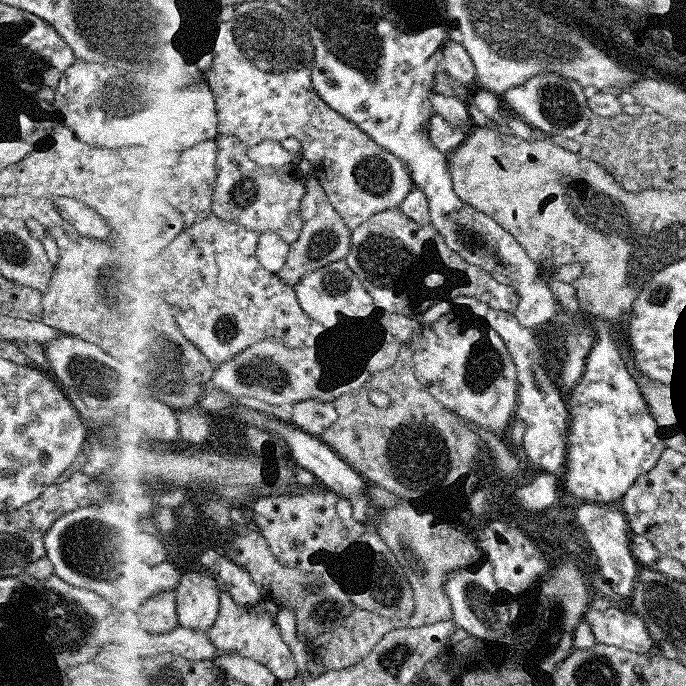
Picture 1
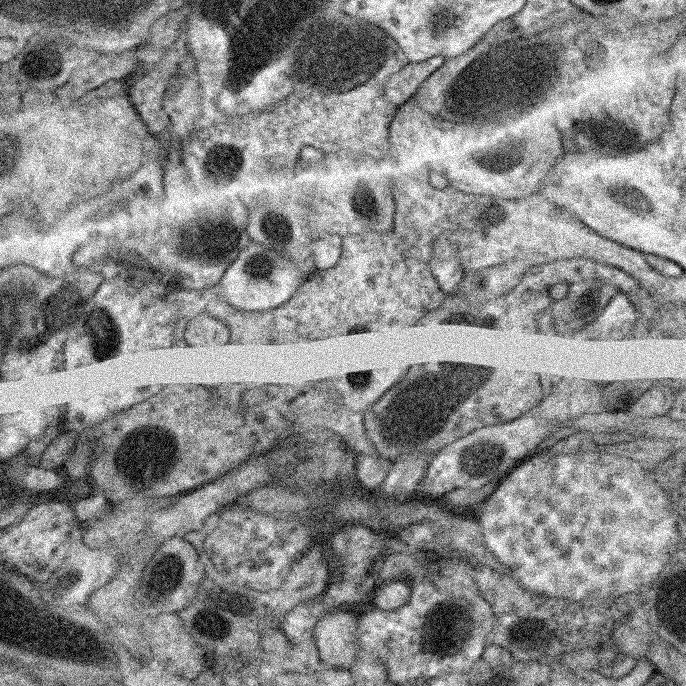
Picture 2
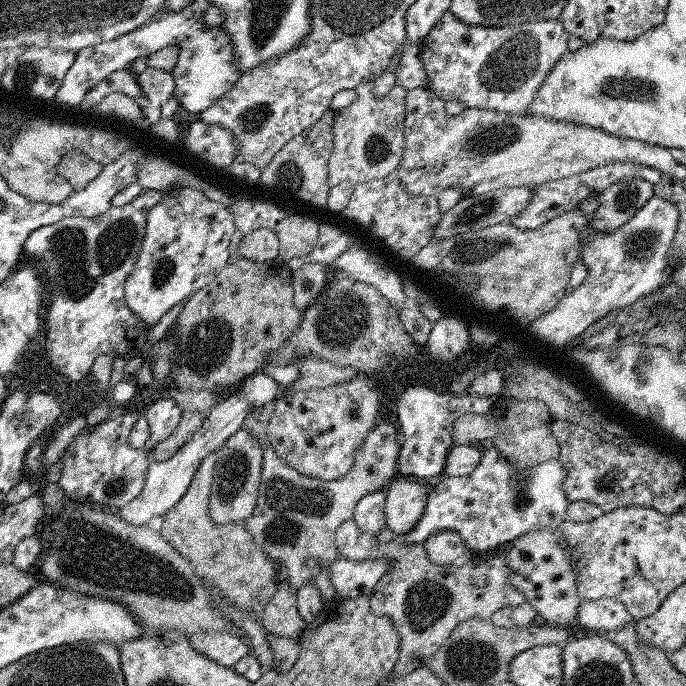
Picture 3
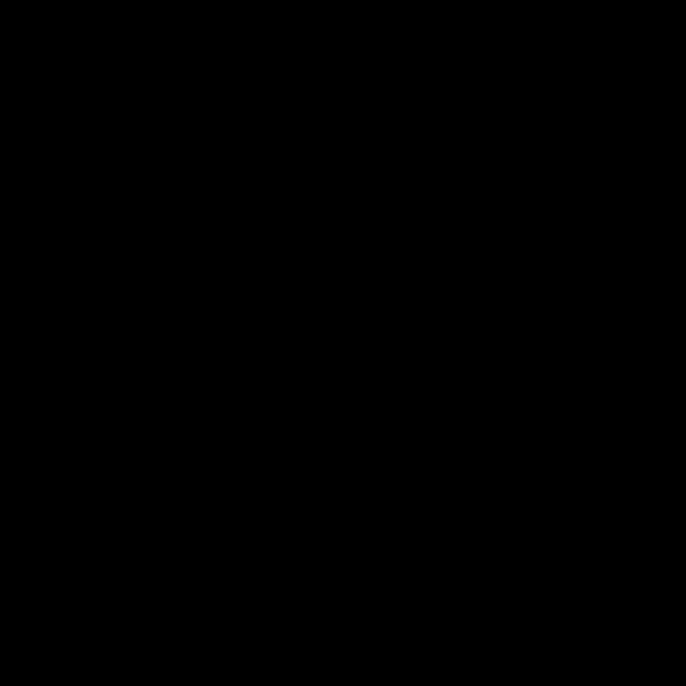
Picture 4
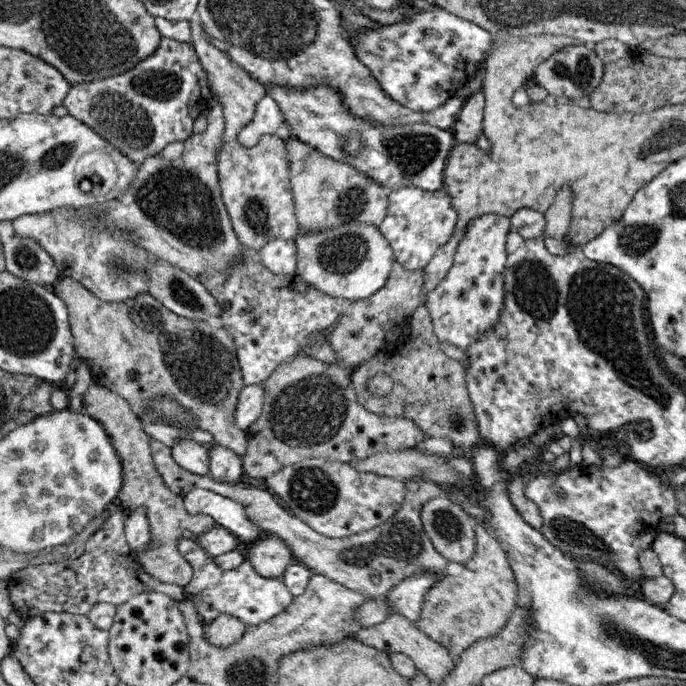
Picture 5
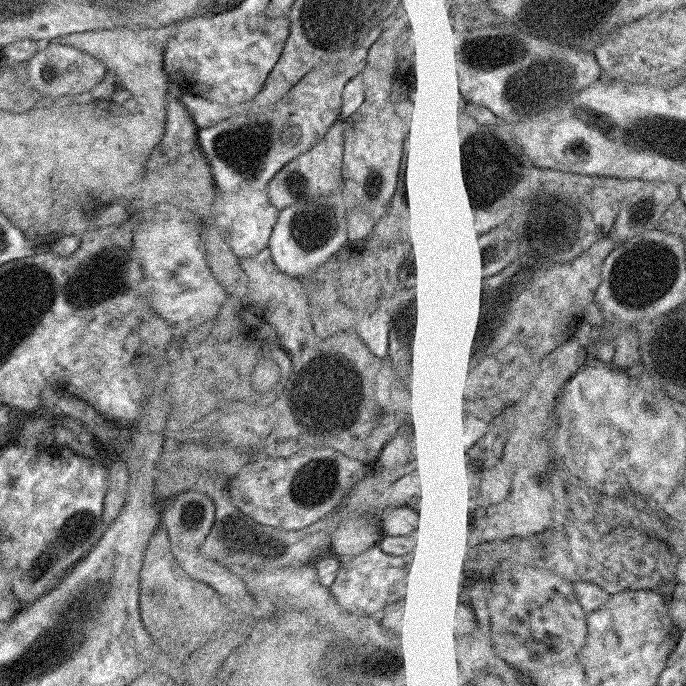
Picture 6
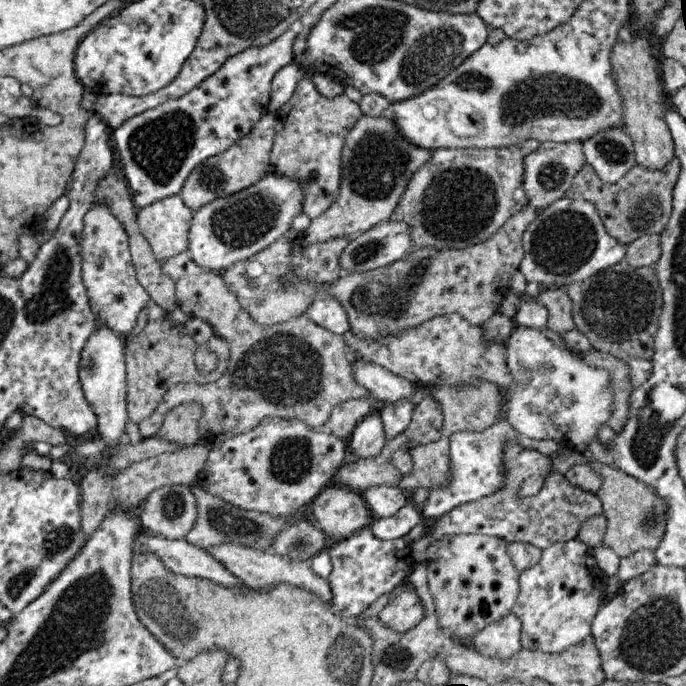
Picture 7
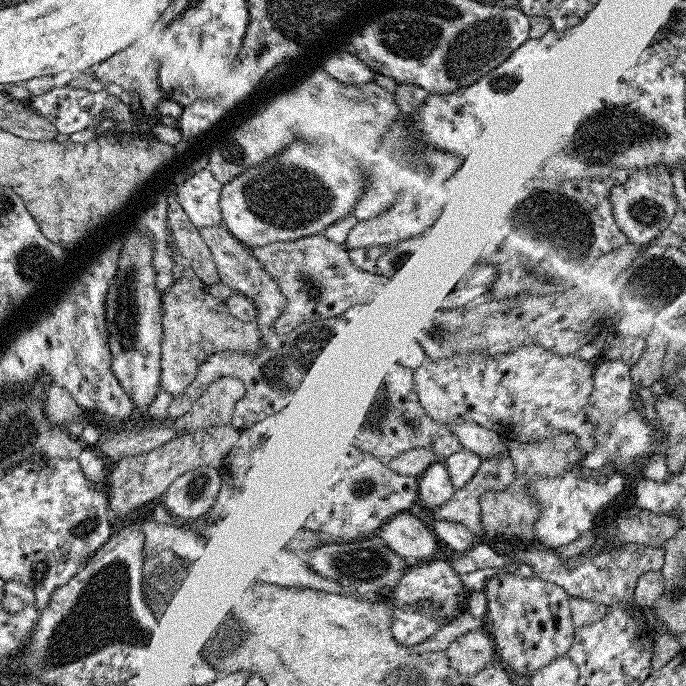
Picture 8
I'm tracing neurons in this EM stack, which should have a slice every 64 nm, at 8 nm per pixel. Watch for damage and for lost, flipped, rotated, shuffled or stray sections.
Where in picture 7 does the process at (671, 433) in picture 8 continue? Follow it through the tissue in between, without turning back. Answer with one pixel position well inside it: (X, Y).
(619, 370)

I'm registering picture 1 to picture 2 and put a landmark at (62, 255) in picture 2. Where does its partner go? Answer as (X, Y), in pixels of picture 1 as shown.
(529, 301)

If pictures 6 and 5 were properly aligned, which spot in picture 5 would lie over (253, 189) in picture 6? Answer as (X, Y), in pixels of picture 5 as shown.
(407, 196)

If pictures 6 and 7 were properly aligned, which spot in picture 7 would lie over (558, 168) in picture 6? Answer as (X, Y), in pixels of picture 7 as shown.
(458, 145)

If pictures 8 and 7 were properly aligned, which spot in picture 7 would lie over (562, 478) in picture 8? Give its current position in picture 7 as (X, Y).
(496, 434)

